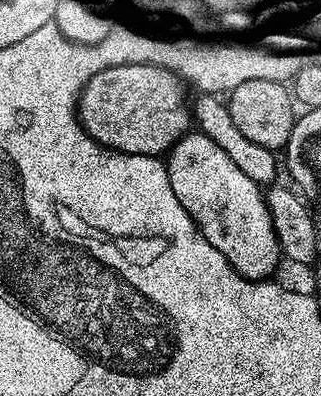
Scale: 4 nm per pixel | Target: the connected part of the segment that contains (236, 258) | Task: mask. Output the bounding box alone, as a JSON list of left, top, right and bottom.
[164,131,283,281]

